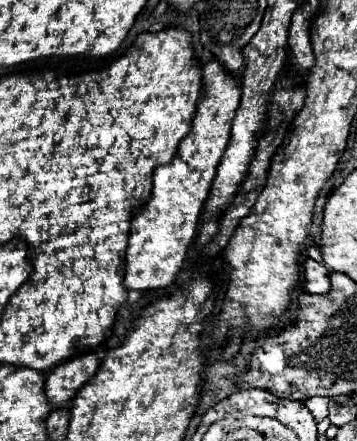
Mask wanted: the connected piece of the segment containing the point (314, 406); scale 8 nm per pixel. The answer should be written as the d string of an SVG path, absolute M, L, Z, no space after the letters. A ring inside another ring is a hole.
M313 396L313 398L305 400L305 406L315 416L315 420L323 420L327 416L327 404L329 404L329 398L325 398L325 396Z

